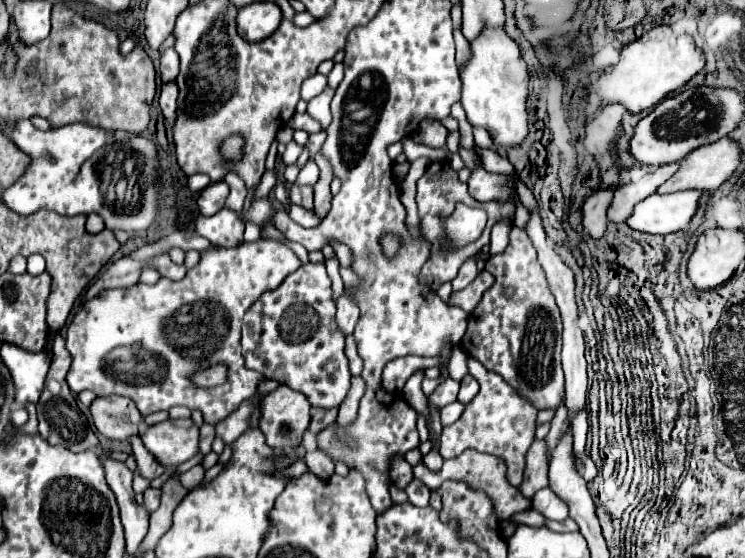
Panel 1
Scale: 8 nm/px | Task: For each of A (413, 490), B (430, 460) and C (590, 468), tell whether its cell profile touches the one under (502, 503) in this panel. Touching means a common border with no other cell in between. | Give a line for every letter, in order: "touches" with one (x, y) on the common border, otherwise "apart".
A: touches (423, 483)
B: touches (430, 469)
C: apart

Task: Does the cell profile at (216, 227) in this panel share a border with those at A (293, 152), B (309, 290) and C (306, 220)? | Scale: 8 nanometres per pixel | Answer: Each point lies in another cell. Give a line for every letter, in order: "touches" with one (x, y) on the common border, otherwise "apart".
A: apart
B: apart
C: apart

